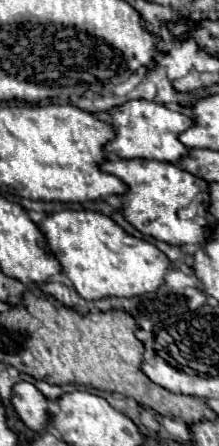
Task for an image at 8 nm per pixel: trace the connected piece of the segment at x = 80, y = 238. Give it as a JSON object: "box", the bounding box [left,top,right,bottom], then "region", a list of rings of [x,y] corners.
{"box":[36,211,170,299],"region":[[[54,211],[36,225],[44,233],[52,255],[62,267],[62,273],[84,299],[134,297],[156,291],[170,269],[166,255],[152,243],[128,235],[110,217],[96,211]]]}

